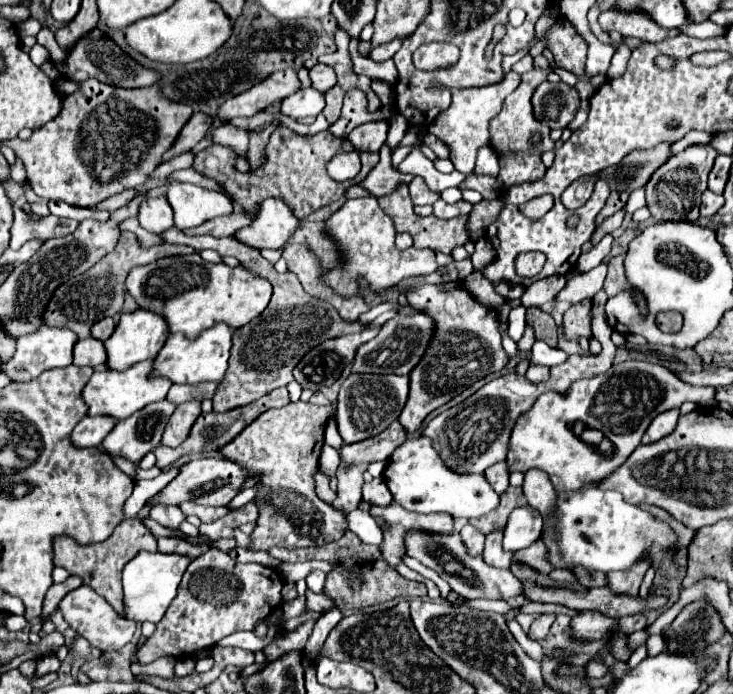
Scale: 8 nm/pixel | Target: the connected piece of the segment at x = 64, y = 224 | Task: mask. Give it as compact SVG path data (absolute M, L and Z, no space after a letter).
M13 206L14 223L10 229L10 247L20 249L30 239L50 239L50 237L66 237L80 225L74 219L62 219L62 217L42 217L42 219L30 219L20 207Z

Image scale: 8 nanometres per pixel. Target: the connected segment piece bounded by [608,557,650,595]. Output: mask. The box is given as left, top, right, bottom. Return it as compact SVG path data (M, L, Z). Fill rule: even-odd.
M644 557L636 563L636 567L628 569L628 571L612 571L612 573L608 573L608 587L616 593L638 595L640 583L642 583L648 567L650 567L650 559Z

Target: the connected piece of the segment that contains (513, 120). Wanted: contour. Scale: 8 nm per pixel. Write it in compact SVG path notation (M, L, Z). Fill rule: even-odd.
M549 67L545 70L534 68L522 74L520 87L504 99L502 111L490 122L490 145L498 155L504 157L504 159L500 159L500 173L498 173L498 183L500 183L502 189L508 189L508 187L514 187L514 185L520 185L520 183L526 183L526 181L538 181L546 173L546 167L542 163L542 153L552 151L554 141L550 139L550 129L544 127L534 117L530 99L532 99L534 89L552 72L551 67ZM532 133L542 135L540 145L530 145Z

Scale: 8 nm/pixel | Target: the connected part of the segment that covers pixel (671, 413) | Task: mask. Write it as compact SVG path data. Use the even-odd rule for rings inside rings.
M668 409L668 411L664 411L664 413L658 413L658 415L652 419L650 427L646 429L646 433L644 433L644 437L642 437L642 443L654 443L654 441L660 441L662 437L670 435L670 433L674 431L674 427L676 427L678 415L680 415L678 409Z

